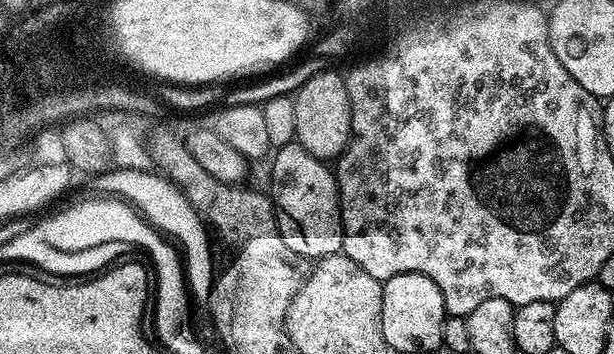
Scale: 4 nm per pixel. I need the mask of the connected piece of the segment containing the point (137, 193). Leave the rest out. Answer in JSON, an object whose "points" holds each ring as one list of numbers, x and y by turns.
{"points":[[114,168,108,172,99,173,95,180,96,188,100,191,97,193,113,196,132,204,156,230,171,239,176,238,182,244,184,248,183,250,181,246,184,255,184,277,188,290,196,290,192,296,199,300,206,296,206,290,210,290,213,286,208,282,211,280,210,267,212,264,208,264,208,254,206,254,206,248,211,244,210,237,206,234,208,230,205,223,188,202,182,189,153,171]]}

